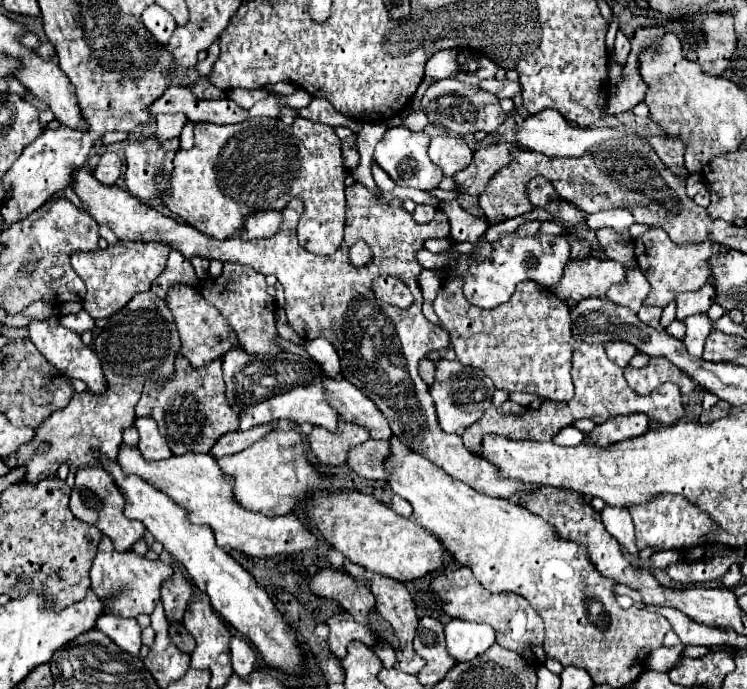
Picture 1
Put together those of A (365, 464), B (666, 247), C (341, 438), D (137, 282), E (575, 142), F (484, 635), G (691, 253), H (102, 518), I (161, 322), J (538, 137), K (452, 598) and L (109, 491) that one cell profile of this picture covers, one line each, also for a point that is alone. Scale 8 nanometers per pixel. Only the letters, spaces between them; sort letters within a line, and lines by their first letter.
A
B G
C
D
E J
F
H L
I
K

